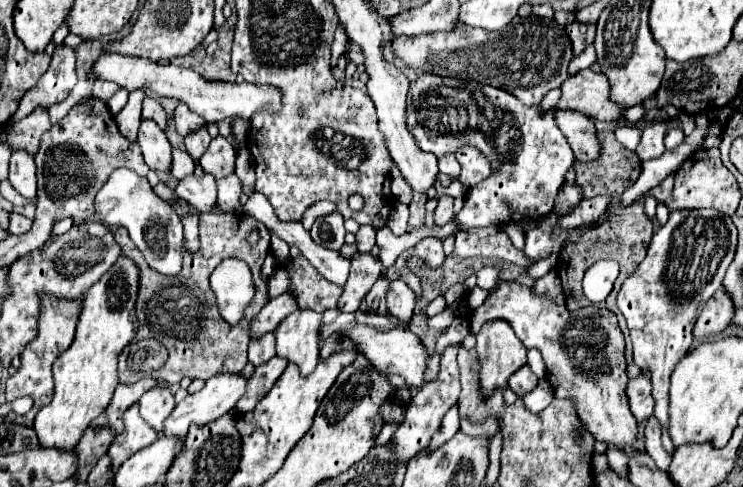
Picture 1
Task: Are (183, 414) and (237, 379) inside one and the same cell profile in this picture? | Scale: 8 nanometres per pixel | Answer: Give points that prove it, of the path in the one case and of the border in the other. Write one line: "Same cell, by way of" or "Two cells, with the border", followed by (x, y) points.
Same cell, by way of (211, 402)

